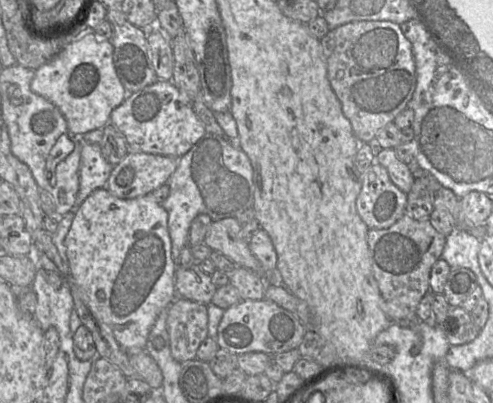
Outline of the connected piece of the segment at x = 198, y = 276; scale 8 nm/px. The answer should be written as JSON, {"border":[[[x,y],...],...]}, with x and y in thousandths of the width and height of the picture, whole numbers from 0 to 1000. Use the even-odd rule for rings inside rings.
{"border":[[[389,653],[359,660],[355,712],[361,737],[410,754],[426,754],[440,717],[428,682]]]}

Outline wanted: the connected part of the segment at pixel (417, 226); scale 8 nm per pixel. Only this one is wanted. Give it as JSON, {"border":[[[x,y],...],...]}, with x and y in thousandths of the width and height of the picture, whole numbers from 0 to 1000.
{"border":[[[819,531],[783,568],[748,568],[744,603],[757,682],[781,752],[781,777],[795,797],[809,797],[844,777],[856,737],[870,722],[872,672],[895,640],[905,586],[870,543],[844,546]]]}

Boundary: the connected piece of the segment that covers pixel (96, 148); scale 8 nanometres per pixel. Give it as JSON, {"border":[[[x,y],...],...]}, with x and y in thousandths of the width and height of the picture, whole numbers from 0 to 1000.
{"border":[[[166,352],[160,419],[160,474],[144,526],[164,511],[193,469],[215,462],[227,412],[207,385],[203,357]]]}

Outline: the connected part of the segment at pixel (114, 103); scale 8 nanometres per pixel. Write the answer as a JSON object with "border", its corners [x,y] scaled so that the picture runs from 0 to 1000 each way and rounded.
{"border":[[[178,77],[140,107],[118,136],[71,174],[63,223],[108,256],[128,283],[140,323],[166,335],[197,318],[209,320],[223,303],[223,283],[272,228],[258,226],[245,206],[229,151],[229,114],[221,97]]]}

